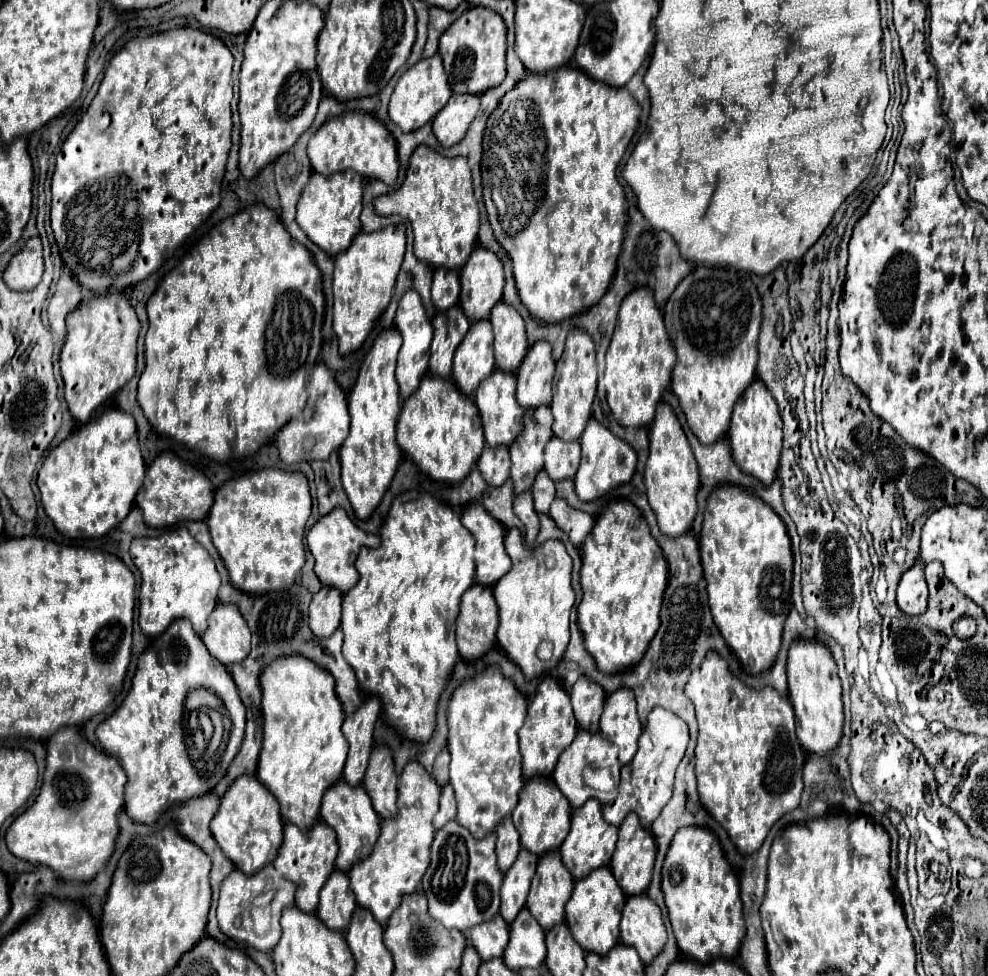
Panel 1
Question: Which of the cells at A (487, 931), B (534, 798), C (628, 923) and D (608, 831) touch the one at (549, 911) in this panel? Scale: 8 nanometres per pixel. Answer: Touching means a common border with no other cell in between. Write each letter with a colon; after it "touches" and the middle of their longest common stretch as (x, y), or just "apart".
A: apart
B: touches (549, 851)
C: apart
D: touches (565, 866)

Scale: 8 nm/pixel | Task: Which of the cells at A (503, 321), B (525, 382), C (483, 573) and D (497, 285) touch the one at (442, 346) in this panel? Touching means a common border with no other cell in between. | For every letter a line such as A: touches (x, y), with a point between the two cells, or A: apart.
A: apart
B: apart
C: apart
D: touches (463, 312)

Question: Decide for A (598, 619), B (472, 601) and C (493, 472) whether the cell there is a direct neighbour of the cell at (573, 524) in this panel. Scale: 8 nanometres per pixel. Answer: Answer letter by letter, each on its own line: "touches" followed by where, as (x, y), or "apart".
A: touches (588, 533)
B: apart
C: apart

